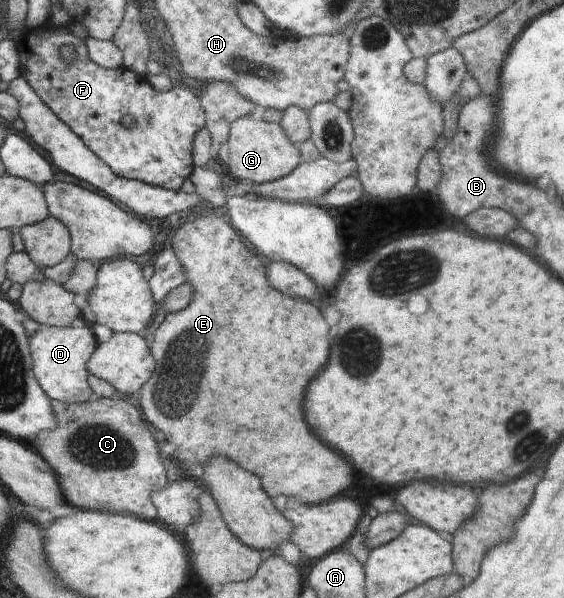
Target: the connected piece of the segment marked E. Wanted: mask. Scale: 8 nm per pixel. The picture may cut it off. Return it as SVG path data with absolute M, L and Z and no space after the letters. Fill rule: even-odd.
M212 213L208 217L197 217L195 221L179 227L172 241L176 258L183 267L183 284L191 283L195 293L187 311L167 314L155 328L151 351L157 361L157 369L142 387L139 401L147 421L157 427L167 441L179 447L175 457L183 461L180 466L187 473L190 467L199 467L209 461L209 457L221 453L231 457L243 469L259 475L272 500L277 495L286 495L310 505L329 502L351 485L351 467L335 449L327 447L311 433L303 415L305 389L329 361L329 325L323 315L315 305L287 297L273 289L257 255L247 249L237 229L233 229L222 217L215 217ZM211 415L225 415L225 425L209 423Z

